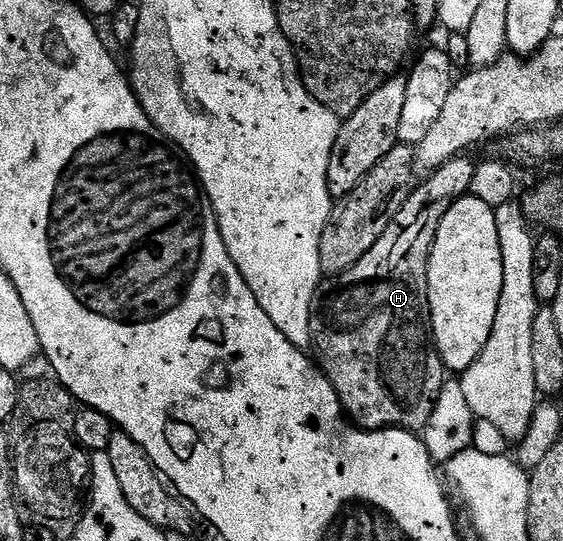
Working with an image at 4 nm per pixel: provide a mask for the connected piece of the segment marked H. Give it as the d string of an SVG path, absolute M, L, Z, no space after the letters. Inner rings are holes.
M462 154L453 160L448 160L442 168L432 169L426 175L429 177L422 184L420 181L414 187L413 193L407 198L399 214L395 214L387 230L383 230L379 242L375 242L375 246L371 246L371 250L367 250L367 254L363 254L363 258L359 258L359 262L351 266L351 270L347 270L342 276L322 279L317 286L317 293L311 302L311 356L322 374L331 382L331 386L335 386L335 394L339 394L339 402L346 416L364 431L378 432L381 428L403 428L406 432L420 433L428 426L428 420L431 418L432 411L435 410L436 400L447 381L447 369L437 353L437 345L433 342L433 329L429 323L429 255L433 249L439 226L443 222L443 214L447 214L447 210L451 210L455 201L470 191L477 164L469 161L469 158L468 155Z

